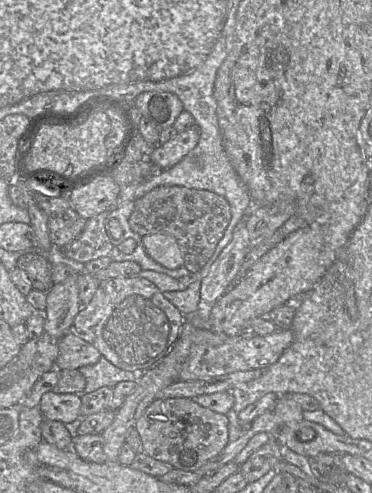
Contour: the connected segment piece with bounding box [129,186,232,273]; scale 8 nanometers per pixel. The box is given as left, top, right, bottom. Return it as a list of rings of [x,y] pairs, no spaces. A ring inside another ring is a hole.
[[[159,186],[137,199],[135,203],[135,210],[129,218],[132,230],[141,236],[155,233],[173,236],[183,253],[184,267],[191,273],[199,272],[206,265],[232,218],[227,199],[208,190],[190,189],[182,186]]]

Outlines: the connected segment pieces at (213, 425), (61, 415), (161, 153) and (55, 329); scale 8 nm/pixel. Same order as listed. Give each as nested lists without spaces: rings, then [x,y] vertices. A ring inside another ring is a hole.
[[[192,398],[156,399],[137,421],[135,429],[141,436],[145,454],[186,471],[201,469],[229,443],[226,414],[203,407]]]
[[[45,393],[39,405],[45,420],[71,423],[81,416],[82,397],[80,394]]]
[[[197,126],[191,127],[165,143],[155,146],[152,153],[152,161],[158,170],[166,170],[178,164],[191,150],[193,150],[200,139]]]
[[[73,274],[61,283],[56,283],[47,292],[44,311],[44,330],[60,340],[73,330],[76,316],[83,304],[79,298],[78,274]]]

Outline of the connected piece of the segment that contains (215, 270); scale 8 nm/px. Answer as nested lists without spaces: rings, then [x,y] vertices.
[[[245,215],[236,225],[231,242],[222,250],[201,280],[203,306],[212,306],[230,288],[250,250]]]

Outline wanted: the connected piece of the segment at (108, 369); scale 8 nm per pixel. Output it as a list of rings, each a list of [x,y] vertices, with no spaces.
[[[104,356],[96,364],[81,367],[79,371],[86,378],[86,387],[82,395],[105,386],[115,387],[123,381],[137,381],[139,378],[139,373],[120,369]]]

